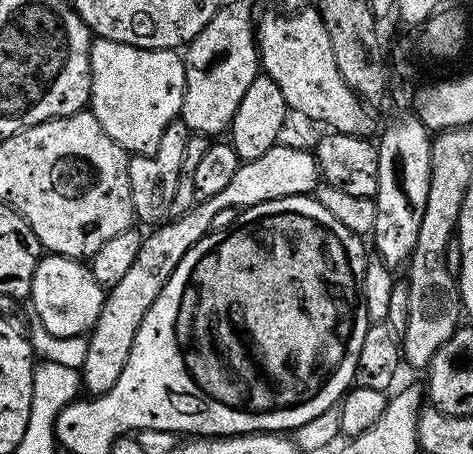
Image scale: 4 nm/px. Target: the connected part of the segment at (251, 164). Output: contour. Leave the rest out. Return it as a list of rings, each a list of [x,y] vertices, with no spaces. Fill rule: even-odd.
[[[284,146],[266,149],[262,157],[243,160],[238,173],[234,173],[234,178],[230,180],[230,185],[226,185],[226,189],[214,193],[214,197],[199,200],[185,215],[177,215],[161,222],[155,229],[149,230],[152,231],[149,235],[145,234],[141,238],[134,266],[122,276],[118,285],[107,288],[102,313],[98,315],[98,321],[87,336],[88,352],[82,368],[82,387],[89,396],[104,395],[114,389],[114,381],[122,377],[126,357],[130,357],[138,325],[142,325],[142,317],[146,317],[150,305],[154,305],[162,293],[178,261],[182,261],[188,250],[208,234],[211,221],[222,209],[243,209],[275,199],[308,197],[315,192],[322,179],[315,154],[311,150],[299,151],[296,147]]]

